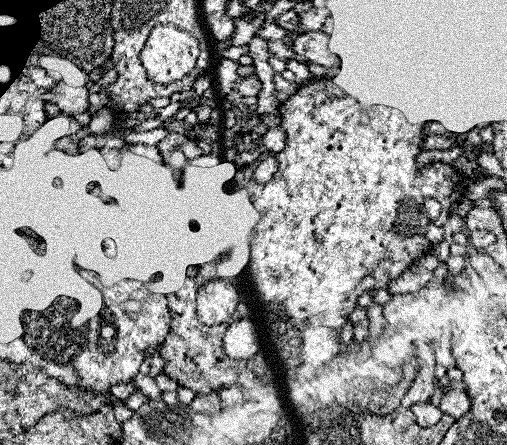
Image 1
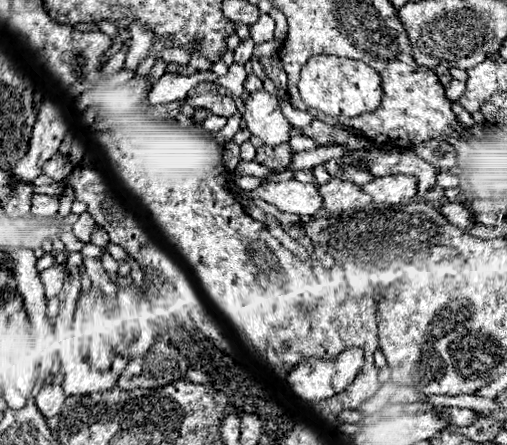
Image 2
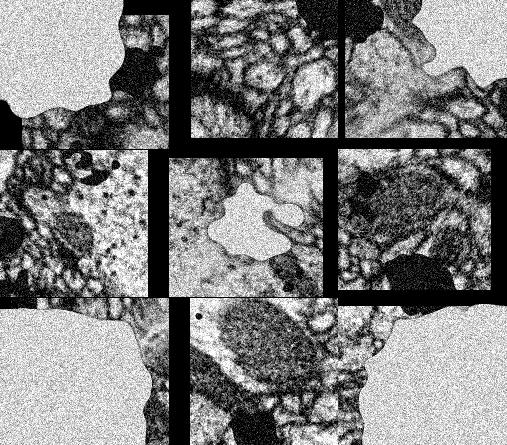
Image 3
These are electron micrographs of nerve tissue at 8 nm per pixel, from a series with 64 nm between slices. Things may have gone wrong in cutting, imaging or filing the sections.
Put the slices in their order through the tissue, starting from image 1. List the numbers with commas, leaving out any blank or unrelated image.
1, 3, 2

